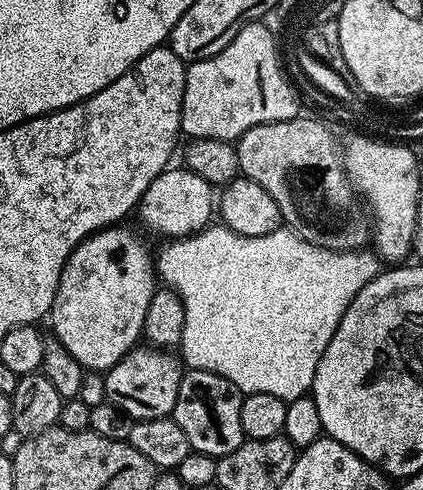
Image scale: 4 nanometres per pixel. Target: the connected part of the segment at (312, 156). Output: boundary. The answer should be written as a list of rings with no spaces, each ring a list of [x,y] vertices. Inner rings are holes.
[[[304,117],[267,122],[247,130],[235,143],[241,175],[270,192],[283,225],[302,240],[324,250],[358,251],[373,237],[373,219],[354,189],[337,139],[332,139],[319,117]]]

